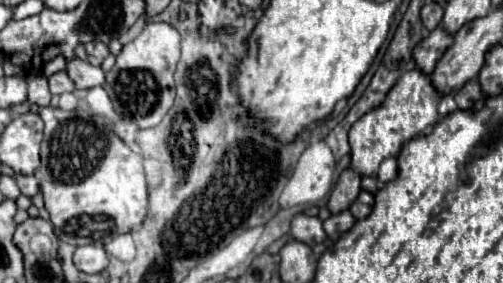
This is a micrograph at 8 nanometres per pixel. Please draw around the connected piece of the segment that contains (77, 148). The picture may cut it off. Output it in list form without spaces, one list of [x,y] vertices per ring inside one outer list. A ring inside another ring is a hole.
[[[40,107],[38,115],[44,121],[38,181],[58,239],[70,245],[104,245],[138,227],[148,207],[142,155],[130,149],[102,117],[80,117],[54,107]]]

